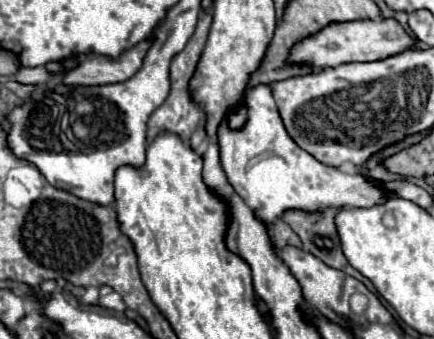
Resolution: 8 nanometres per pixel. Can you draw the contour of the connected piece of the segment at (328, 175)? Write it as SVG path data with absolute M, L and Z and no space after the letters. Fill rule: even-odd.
M257 85L255 89L247 91L245 97L229 111L237 111L239 105L247 109L245 125L241 129L231 129L227 119L223 119L221 125L217 127L221 167L235 193L253 209L255 217L267 227L269 235L273 223L285 211L299 209L307 213L321 213L325 209L341 209L341 207L371 207L391 197L381 189L375 189L375 185L367 185L367 181L363 181L363 175L359 173L351 175L337 167L323 165L307 151L299 149L283 127L269 85ZM263 151L273 151L273 157L259 161L247 171L245 169L247 161Z

